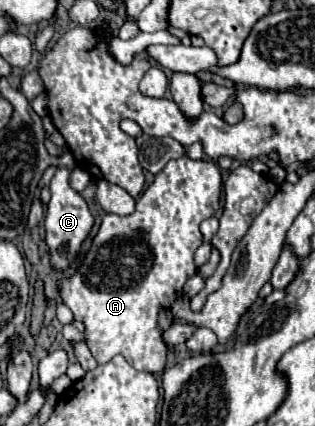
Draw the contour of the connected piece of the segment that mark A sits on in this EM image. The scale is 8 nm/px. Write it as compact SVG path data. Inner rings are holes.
M188 155L168 161L166 167L154 175L154 181L136 199L136 211L132 215L106 215L102 219L98 235L92 239L76 273L58 281L58 293L62 301L74 313L74 319L84 323L84 337L94 359L104 365L114 355L122 355L134 369L146 373L162 373L166 367L166 343L162 329L158 327L160 309L170 309L176 299L182 297L184 283L196 275L194 253L202 245L200 223L210 219L220 207L222 179L218 185L218 167L206 159L190 159ZM118 243L126 253L102 253L102 245Z

